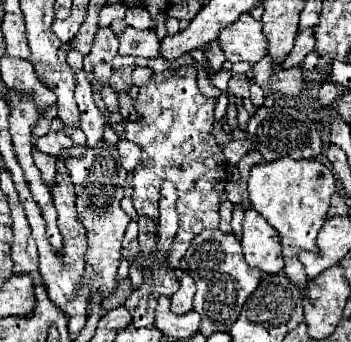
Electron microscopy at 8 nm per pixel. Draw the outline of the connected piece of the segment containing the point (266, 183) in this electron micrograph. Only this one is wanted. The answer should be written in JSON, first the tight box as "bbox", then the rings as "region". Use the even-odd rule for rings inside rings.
{"bbox":[247,158,335,292],"region":[[[281,158],[269,164],[265,162],[253,166],[247,190],[249,190],[253,210],[257,210],[279,234],[283,246],[283,258],[285,258],[285,276],[291,278],[291,284],[299,286],[303,292],[307,284],[307,276],[301,262],[297,260],[297,252],[299,250],[317,252],[315,238],[327,218],[329,200],[331,194],[335,192],[335,178],[331,170],[319,160]]]}

